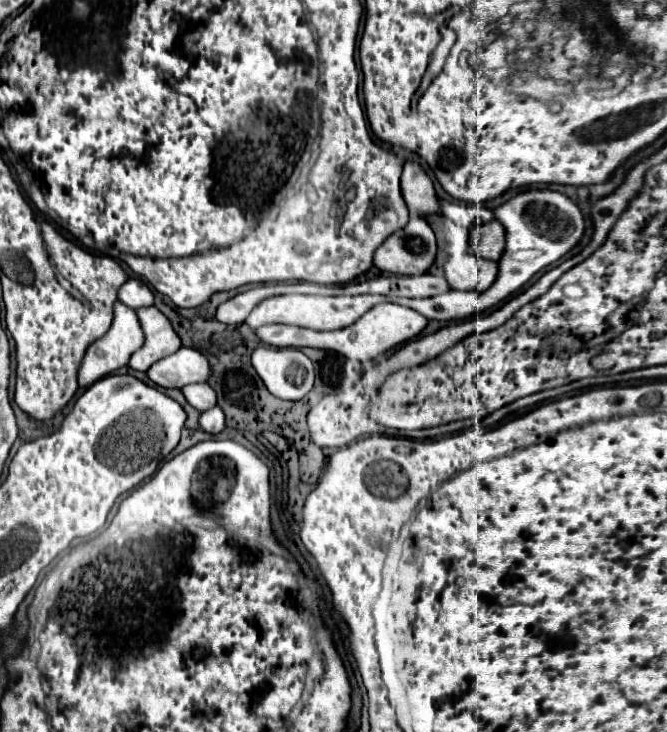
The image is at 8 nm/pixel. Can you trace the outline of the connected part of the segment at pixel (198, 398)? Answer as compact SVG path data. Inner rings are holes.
M191 383L191 385L185 385L181 391L183 391L187 403L193 405L197 411L207 411L217 403L215 391L209 387L209 383L199 383L199 385Z

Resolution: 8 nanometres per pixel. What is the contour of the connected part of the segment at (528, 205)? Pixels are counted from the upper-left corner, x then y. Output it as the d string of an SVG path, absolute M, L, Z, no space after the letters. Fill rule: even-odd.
M527 189L515 193L509 201L501 203L493 209L495 219L505 227L505 251L499 261L499 279L503 279L503 299L525 285L539 269L561 259L569 249L577 245L585 231L585 219L579 207L563 193L553 189ZM515 249L539 249L541 255L529 263L521 263L521 267L507 267L509 255Z

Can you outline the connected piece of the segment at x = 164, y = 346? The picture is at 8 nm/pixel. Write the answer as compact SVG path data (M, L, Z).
M153 305L135 309L135 313L143 327L145 343L139 351L135 351L135 355L131 355L129 367L135 371L147 371L155 361L175 353L181 347L181 339L173 331L169 319Z

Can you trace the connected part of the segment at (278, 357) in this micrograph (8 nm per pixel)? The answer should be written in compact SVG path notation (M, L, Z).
M257 347L251 361L269 393L279 399L299 401L313 387L313 363L301 349Z

